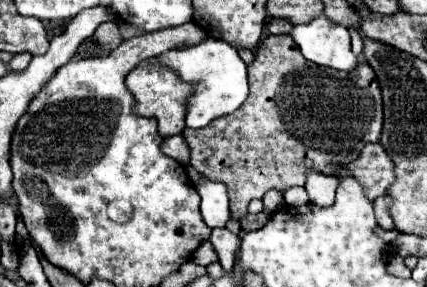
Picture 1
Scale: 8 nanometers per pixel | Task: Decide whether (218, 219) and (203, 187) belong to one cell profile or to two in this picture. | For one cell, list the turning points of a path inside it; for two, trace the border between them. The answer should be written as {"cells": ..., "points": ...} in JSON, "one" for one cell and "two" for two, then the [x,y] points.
{"cells":"one","points":[[210,203]]}

